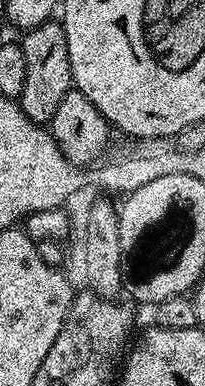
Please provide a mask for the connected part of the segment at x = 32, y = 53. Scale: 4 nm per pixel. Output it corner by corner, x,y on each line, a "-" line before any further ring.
51,18
45,24
31,28
21,37
24,50
24,70
26,81
20,97
22,112
34,124
49,125
52,114
56,114
64,94
72,91
74,79
72,66
68,62
68,38
61,23

